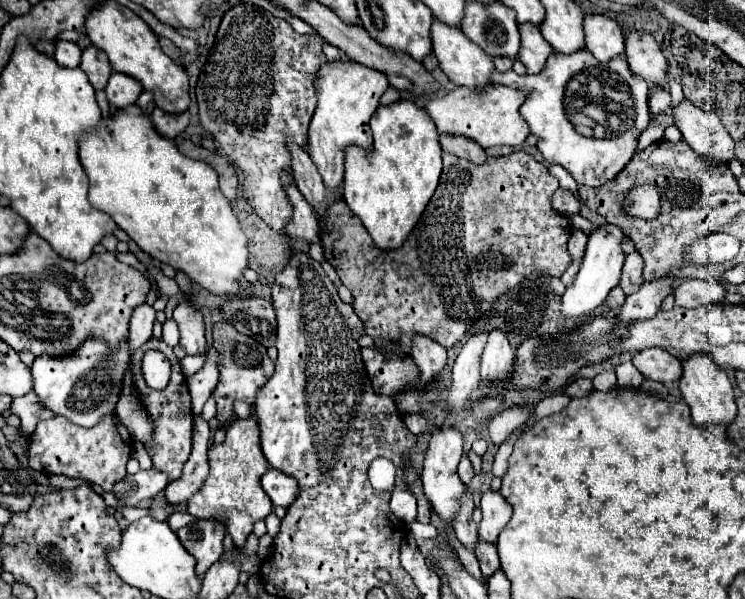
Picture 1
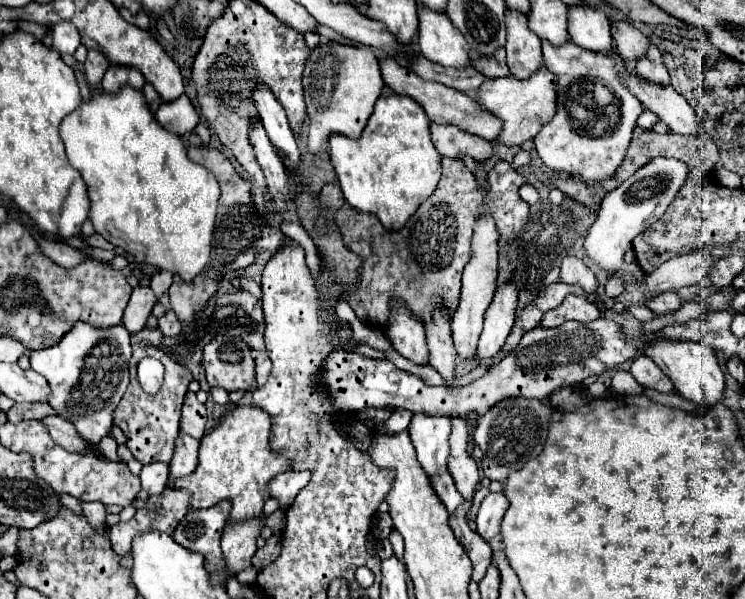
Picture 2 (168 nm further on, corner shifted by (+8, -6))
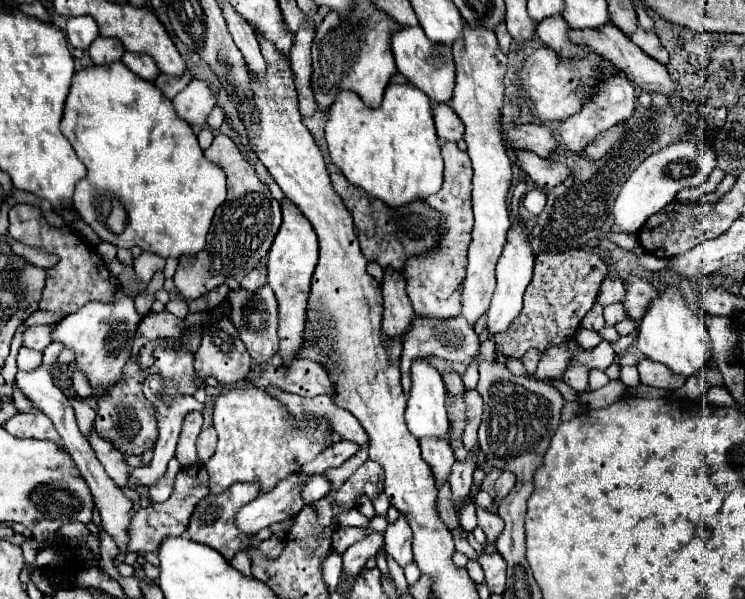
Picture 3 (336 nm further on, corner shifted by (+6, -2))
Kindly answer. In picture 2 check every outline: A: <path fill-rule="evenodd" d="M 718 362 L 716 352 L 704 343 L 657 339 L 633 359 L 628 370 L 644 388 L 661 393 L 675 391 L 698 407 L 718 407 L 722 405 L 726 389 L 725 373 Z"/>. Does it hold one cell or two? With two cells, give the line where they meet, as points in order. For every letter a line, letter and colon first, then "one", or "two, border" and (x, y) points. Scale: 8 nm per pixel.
A: two, border (643, 354), (664, 373), (675, 390)

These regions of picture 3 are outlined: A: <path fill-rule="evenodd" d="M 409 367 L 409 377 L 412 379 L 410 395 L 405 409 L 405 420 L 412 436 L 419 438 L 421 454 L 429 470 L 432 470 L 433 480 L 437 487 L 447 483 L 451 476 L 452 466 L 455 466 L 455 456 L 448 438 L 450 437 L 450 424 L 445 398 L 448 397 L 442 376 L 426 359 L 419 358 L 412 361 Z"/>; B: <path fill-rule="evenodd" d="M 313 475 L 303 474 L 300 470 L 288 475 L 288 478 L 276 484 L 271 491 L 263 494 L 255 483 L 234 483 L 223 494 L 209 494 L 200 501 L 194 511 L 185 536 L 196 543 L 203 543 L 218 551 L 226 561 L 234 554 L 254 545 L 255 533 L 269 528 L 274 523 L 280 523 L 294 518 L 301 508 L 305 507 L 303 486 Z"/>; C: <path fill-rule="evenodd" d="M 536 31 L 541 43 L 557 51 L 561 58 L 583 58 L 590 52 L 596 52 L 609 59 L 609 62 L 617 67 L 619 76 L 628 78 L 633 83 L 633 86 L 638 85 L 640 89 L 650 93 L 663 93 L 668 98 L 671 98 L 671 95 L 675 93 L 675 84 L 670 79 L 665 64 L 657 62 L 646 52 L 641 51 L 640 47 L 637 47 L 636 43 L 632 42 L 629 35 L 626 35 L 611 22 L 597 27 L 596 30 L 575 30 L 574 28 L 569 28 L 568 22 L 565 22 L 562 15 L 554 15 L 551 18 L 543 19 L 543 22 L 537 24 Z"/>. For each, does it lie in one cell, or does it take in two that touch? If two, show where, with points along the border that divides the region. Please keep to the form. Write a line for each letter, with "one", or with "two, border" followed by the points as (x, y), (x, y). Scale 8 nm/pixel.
A: two, border (419, 438), (440, 437), (447, 439)
B: two, border (261, 493), (242, 506), (236, 512), (233, 520), (235, 526), (242, 533), (252, 537)
C: two, border (569, 28), (567, 36), (575, 43), (582, 43), (590, 51)

